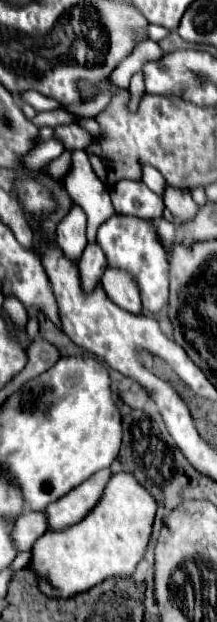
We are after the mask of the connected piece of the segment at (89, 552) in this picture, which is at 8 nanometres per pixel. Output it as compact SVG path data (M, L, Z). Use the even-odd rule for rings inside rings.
M117 473L105 485L101 501L75 525L63 531L47 531L31 549L29 569L37 575L39 587L49 597L73 597L107 577L129 577L151 537L155 499L129 473ZM123 543L123 545L121 545ZM107 563L107 565L105 565Z

